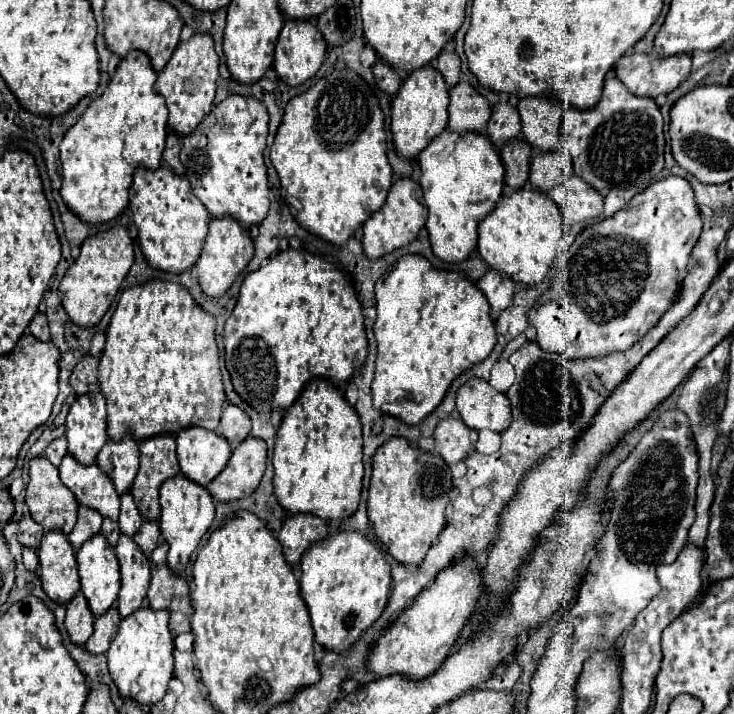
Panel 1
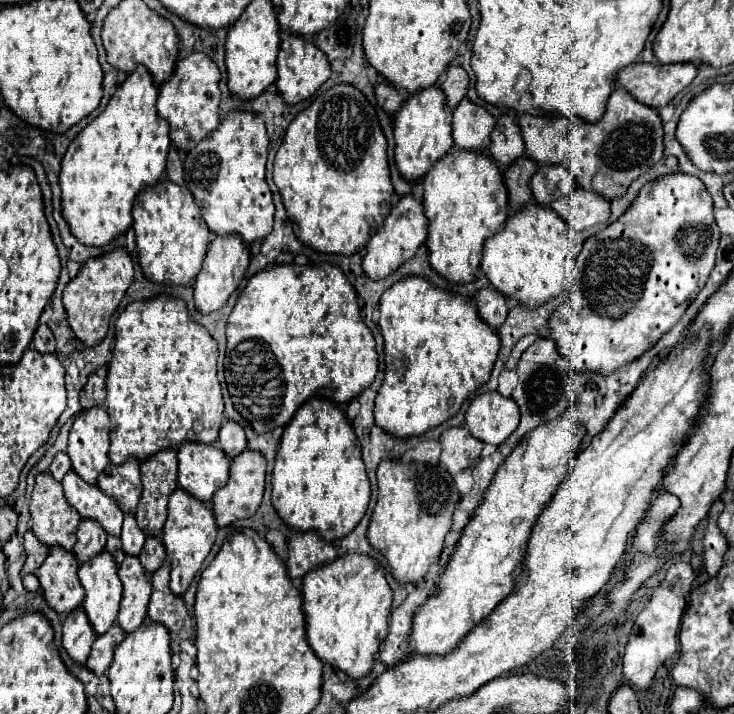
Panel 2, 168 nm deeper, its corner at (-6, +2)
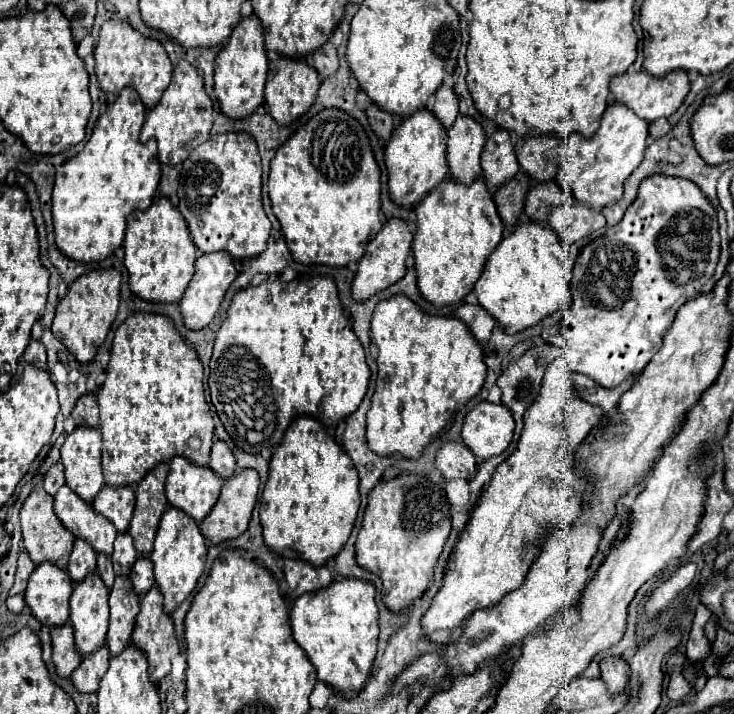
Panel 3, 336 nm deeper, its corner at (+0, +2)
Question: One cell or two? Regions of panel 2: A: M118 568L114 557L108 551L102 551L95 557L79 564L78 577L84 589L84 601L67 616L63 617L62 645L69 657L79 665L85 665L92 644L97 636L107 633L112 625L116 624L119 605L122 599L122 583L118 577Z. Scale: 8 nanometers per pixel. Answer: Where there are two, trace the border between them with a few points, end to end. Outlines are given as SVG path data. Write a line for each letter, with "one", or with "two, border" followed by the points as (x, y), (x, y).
A: two, border (81, 605), (87, 621), (96, 636)

